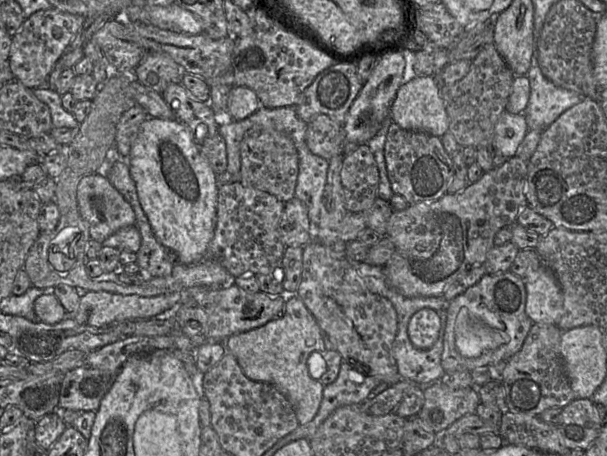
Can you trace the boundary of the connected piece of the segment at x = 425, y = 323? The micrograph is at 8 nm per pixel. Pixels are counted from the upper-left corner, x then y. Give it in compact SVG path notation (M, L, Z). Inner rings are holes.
M423 308L410 318L408 336L418 349L429 349L437 341L440 330L440 316L431 308Z

